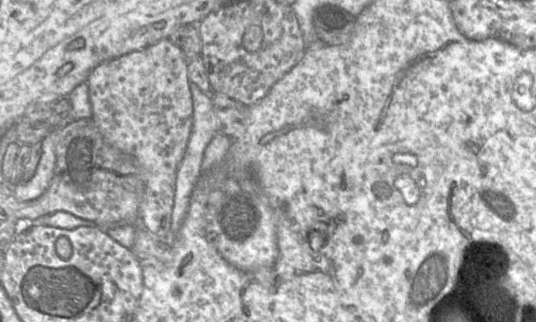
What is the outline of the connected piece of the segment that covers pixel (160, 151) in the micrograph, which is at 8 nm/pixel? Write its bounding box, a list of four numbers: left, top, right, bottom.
[87,38,192,237]

